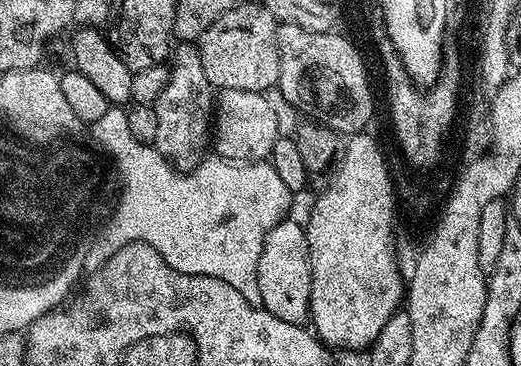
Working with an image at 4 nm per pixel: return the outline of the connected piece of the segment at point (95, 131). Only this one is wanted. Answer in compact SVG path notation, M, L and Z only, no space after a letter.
M109 107L105 111L105 115L101 115L101 119L90 122L89 132L91 140L96 141L115 162L119 178L121 180L121 192L117 197L117 204L114 206L113 212L109 220L102 226L99 238L92 242L91 249L85 255L85 263L83 270L86 274L94 275L101 266L109 259L113 259L113 255L117 255L117 251L121 251L123 247L129 243L145 243L149 247L153 247L157 251L157 255L161 255L161 259L165 259L165 263L169 263L169 267L173 267L173 271L181 271L185 275L205 275L213 279L221 279L221 283L229 283L229 287L237 287L237 291L241 291L241 295L245 295L245 299L249 299L251 305L262 306L263 296L259 290L259 260L261 259L261 251L264 245L268 244L271 232L278 227L283 221L283 216L291 209L291 200L293 194L289 187L285 187L277 176L277 171L270 163L236 163L226 161L222 157L211 155L199 162L196 169L180 171L175 166L170 165L166 159L159 154L159 150L154 145L146 145L137 139L133 139L133 135L129 132L129 119L127 118L127 109L123 107Z

